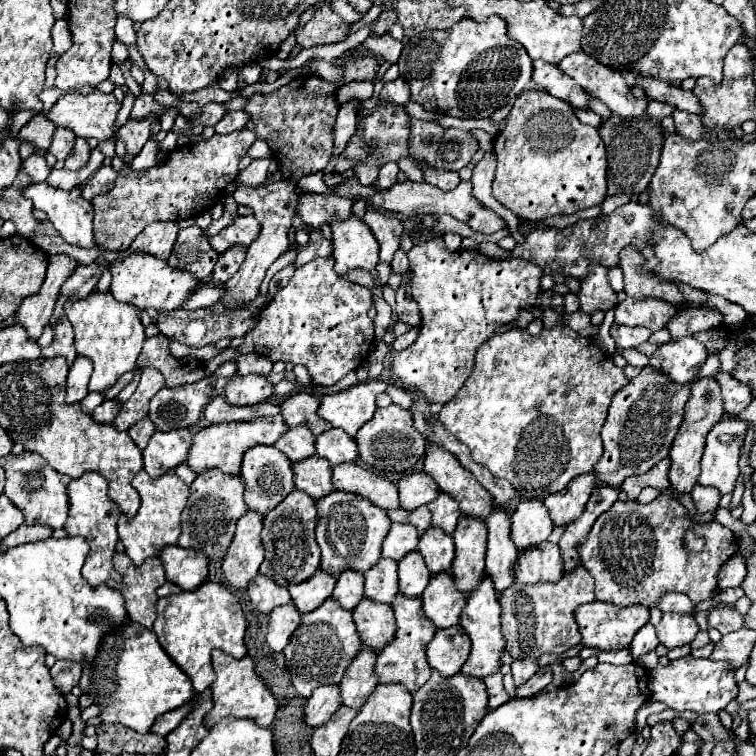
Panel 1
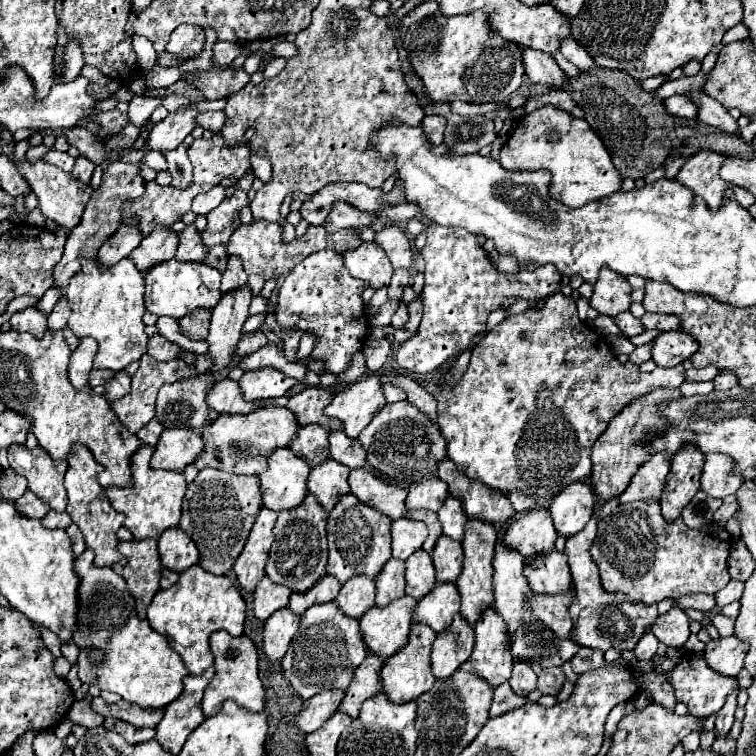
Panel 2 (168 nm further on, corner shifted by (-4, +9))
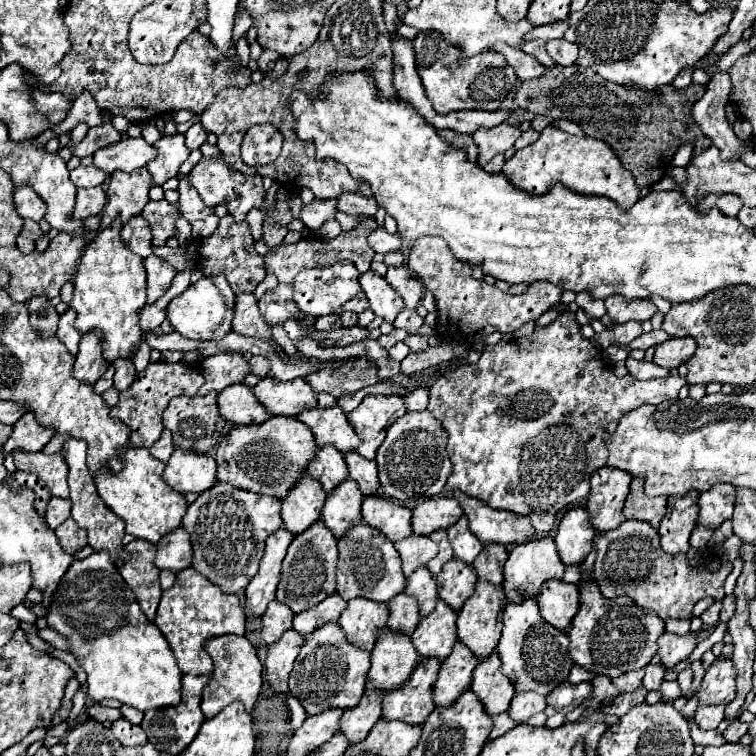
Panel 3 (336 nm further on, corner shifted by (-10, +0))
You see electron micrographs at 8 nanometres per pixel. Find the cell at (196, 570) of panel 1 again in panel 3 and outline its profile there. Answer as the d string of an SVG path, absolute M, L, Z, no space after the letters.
M177 528L175 532L169 532L163 540L159 540L155 566L159 570L179 572L191 566L191 558L193 558L193 550L191 550L189 534L183 528Z

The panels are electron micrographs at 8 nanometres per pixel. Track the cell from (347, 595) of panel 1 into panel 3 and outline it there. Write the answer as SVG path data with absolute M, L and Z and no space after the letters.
M355 598L347 602L347 608L343 610L339 618L339 626L345 630L347 640L363 650L371 650L375 644L375 630L387 626L389 608L371 602L367 598Z

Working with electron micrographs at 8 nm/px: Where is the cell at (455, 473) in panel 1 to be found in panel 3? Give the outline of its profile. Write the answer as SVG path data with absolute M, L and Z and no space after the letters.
M453 490L453 496L459 500L463 512L469 518L469 530L483 544L519 544L535 536L535 528L531 526L531 520L527 516L491 510L485 502L467 498L467 494L459 494L459 490Z

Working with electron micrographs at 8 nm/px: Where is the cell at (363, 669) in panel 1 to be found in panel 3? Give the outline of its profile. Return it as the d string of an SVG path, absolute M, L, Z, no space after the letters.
M367 684L361 702L355 708L343 712L339 732L343 732L351 744L361 742L373 728L373 724L381 718L383 696L385 696L383 690L375 690L375 686Z

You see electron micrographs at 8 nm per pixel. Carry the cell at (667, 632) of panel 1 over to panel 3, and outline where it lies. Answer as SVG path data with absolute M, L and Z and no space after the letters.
M663 632L659 636L659 656L661 656L661 662L665 666L673 666L681 660L685 660L693 648L697 646L697 636L695 634L671 634L671 632Z

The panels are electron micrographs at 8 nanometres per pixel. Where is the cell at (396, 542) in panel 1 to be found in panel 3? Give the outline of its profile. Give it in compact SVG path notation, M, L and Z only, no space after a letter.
M409 534L407 538L395 542L395 548L403 560L405 576L415 572L419 566L427 564L437 554L435 542L429 536L419 536L419 534Z

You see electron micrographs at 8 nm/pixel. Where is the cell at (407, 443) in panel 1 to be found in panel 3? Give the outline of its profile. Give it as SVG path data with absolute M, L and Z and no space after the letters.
M429 410L407 412L405 416L397 418L387 430L387 438L375 456L375 462L379 466L381 492L407 508L413 508L417 502L437 496L453 470L445 446L447 432L441 422L431 416Z

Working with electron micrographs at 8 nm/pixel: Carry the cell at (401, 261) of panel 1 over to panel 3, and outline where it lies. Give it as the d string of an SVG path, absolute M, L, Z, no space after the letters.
M405 308L405 310L401 310L401 314L397 314L393 324L395 324L395 328L405 328L409 334L417 334L419 326L423 324L423 318L417 312Z

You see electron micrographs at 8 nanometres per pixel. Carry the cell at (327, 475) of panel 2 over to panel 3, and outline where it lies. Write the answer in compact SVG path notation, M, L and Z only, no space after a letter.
M351 478L347 482L341 482L327 496L321 516L325 526L331 528L331 532L335 534L335 538L341 538L353 524L361 520L361 502L363 494L359 494L359 486L355 486Z

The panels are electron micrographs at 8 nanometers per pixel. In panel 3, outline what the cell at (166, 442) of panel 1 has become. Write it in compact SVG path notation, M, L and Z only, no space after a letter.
M175 450L165 466L163 480L181 494L203 492L215 484L215 460L209 454L195 454L187 450Z

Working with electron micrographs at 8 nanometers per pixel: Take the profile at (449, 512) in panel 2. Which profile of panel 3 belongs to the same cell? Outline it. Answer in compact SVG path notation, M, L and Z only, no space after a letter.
M461 516L457 524L447 528L447 532L449 532L449 540L453 546L455 558L471 564L475 560L475 556L483 550L483 542L479 542L479 538L475 538L475 534L469 532L465 516Z

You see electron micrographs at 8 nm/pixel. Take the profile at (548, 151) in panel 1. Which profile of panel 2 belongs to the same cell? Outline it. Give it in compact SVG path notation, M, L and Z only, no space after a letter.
M541 107L525 115L501 149L499 163L511 171L547 169L553 175L553 195L567 207L583 207L589 201L609 197L621 189L623 177L615 169L603 141L585 119L575 119L555 107Z

